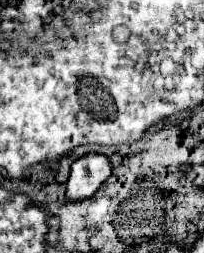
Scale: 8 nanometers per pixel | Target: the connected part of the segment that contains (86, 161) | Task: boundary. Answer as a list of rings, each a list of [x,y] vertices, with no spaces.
[[[85,153],[71,165],[71,177],[67,181],[67,199],[87,199],[95,195],[101,183],[111,175],[111,163],[101,153]]]

